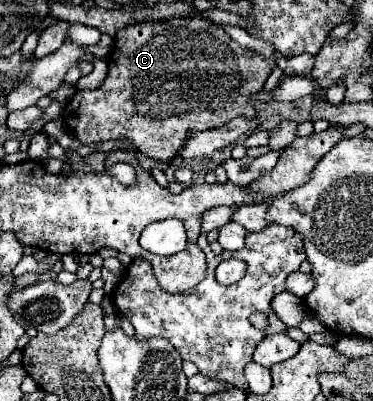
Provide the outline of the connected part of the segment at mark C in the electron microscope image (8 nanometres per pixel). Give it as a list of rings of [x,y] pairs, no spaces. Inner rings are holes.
[[[200,16],[142,22],[116,34],[106,80],[96,90],[78,90],[64,108],[64,122],[86,146],[124,136],[132,140],[142,154],[154,160],[170,160],[192,132],[220,128],[236,116],[244,116],[248,120],[254,118],[256,110],[252,106],[252,96],[262,90],[268,74],[270,68],[262,56],[238,46],[226,34],[224,26],[216,22]]]

